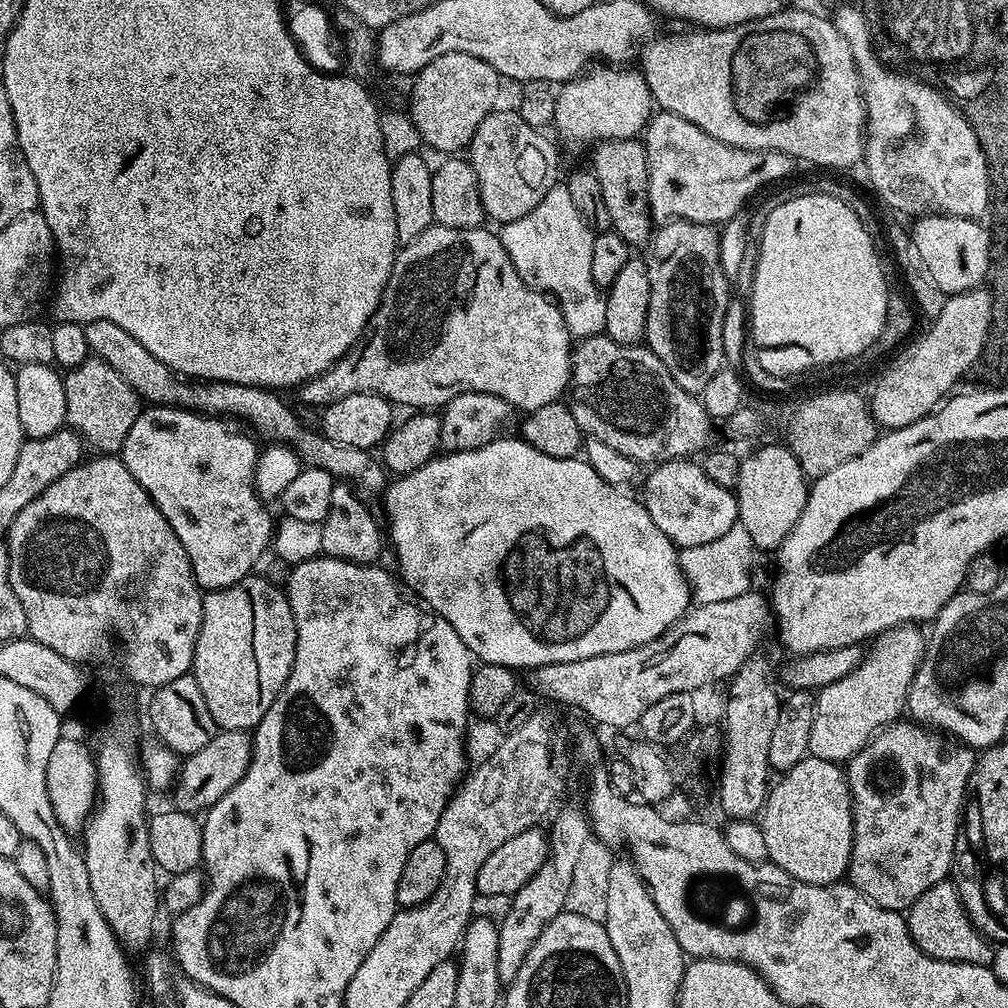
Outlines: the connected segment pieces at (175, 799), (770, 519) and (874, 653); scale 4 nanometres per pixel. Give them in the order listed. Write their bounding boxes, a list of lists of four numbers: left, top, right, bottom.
[[171,731,252,814],[734,443,810,550],[808,624,926,762]]

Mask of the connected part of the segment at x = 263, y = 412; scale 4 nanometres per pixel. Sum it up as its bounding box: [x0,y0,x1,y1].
[83,320,386,494]

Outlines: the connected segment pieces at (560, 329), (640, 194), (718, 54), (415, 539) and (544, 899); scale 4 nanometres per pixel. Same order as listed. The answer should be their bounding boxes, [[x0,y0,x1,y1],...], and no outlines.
[[299,223,574,414],[590,138,654,249],[638,6,866,168],[382,438,690,670],[498,807,592,985]]

